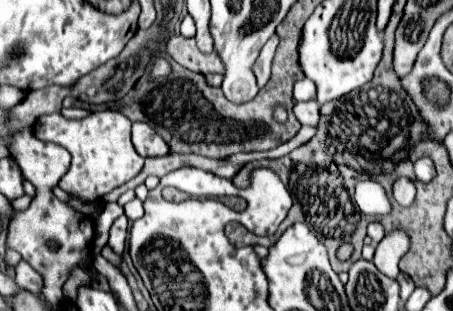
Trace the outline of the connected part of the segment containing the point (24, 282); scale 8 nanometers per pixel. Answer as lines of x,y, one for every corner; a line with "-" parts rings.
22,260
22,262
16,266
16,284
18,284
22,290
40,294
40,290
42,290
42,276
40,276
28,262

